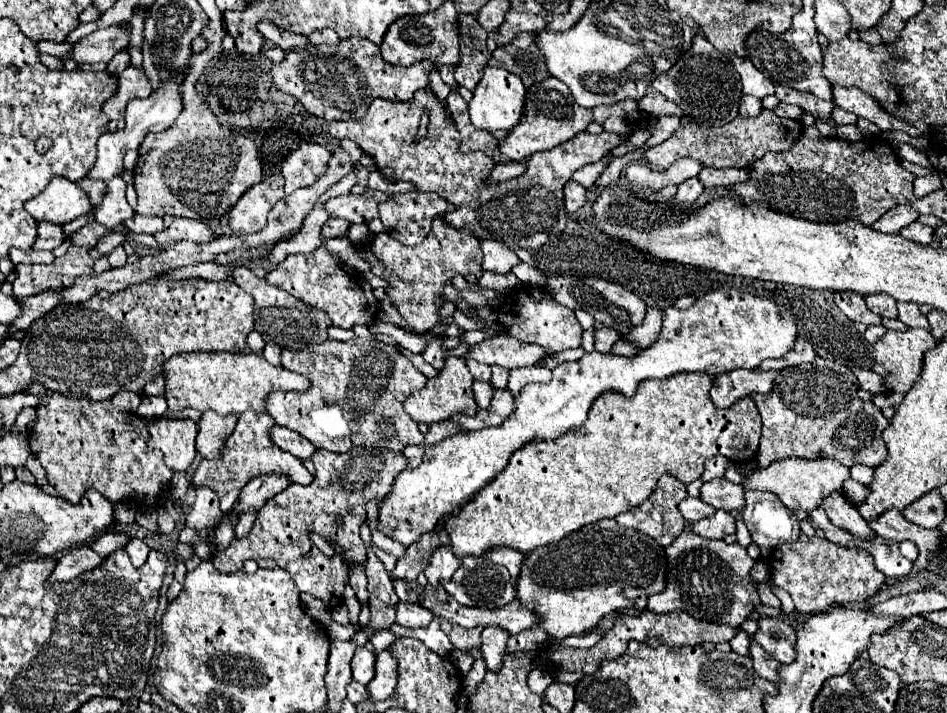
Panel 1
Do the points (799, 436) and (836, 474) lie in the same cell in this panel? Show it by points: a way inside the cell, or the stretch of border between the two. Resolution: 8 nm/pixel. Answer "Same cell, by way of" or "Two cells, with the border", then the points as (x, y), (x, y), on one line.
Two cells, with the border (759, 469), (769, 468), (772, 462), (791, 457), (807, 459), (829, 458), (836, 460), (836, 462), (849, 469)

